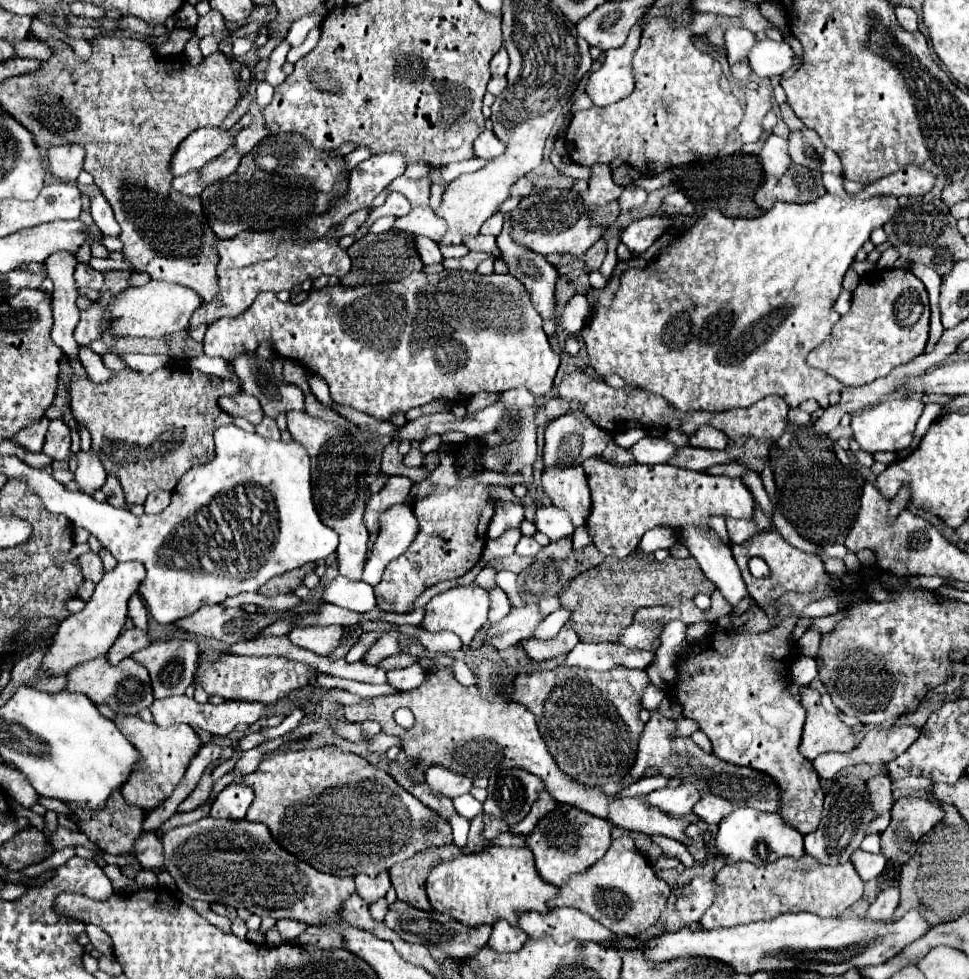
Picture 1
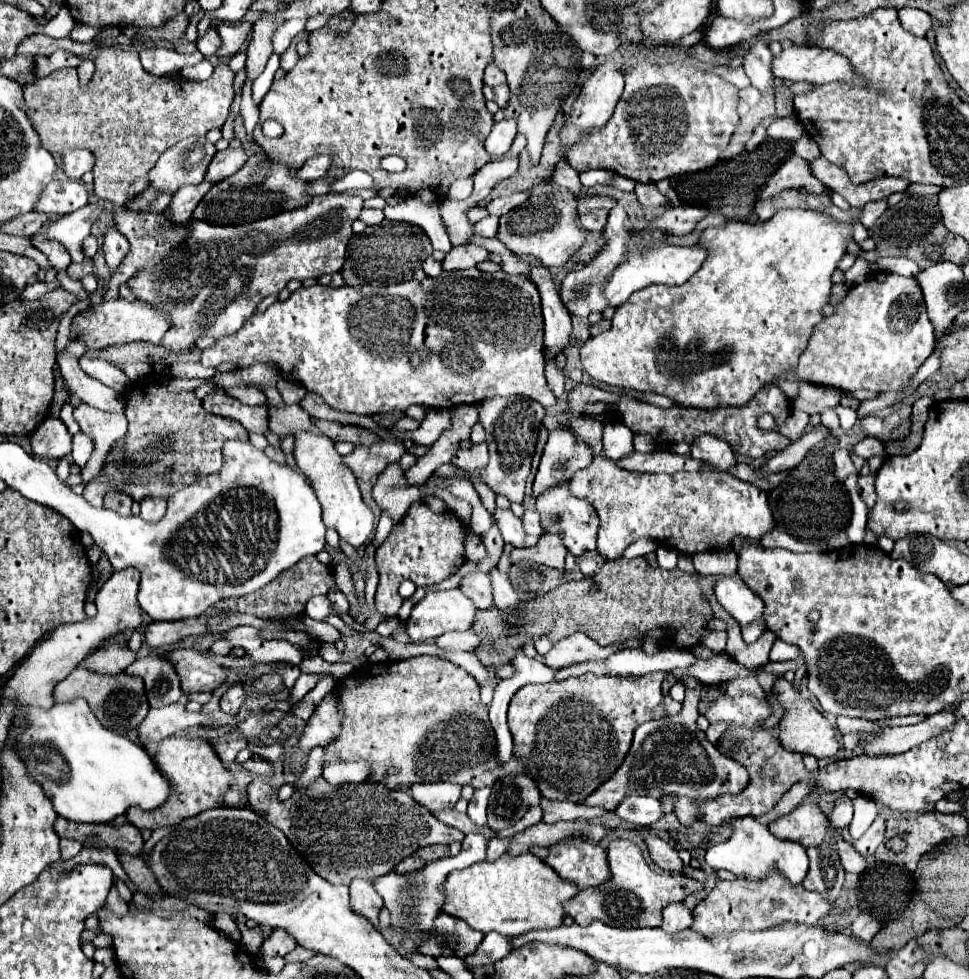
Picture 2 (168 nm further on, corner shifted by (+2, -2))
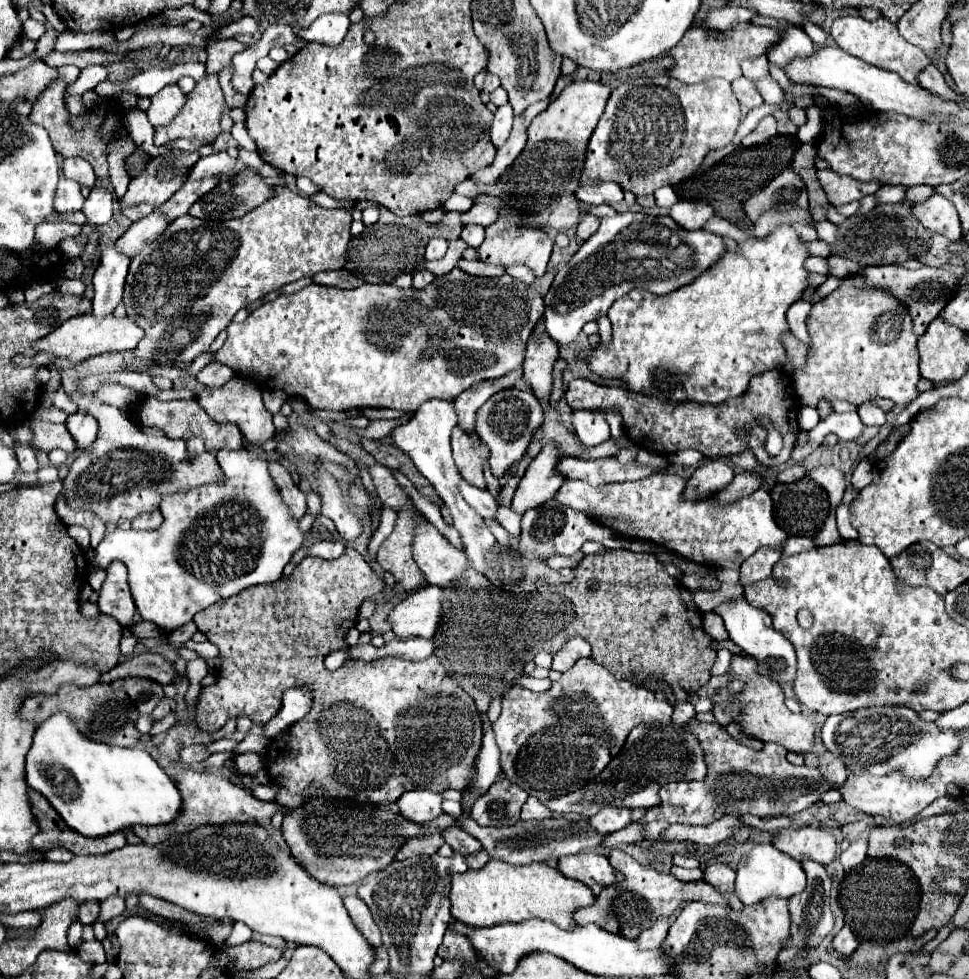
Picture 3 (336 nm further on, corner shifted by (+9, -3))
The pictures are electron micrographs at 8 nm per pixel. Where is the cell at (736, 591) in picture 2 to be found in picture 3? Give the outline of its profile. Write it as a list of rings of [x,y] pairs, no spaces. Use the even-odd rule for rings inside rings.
[[[735,599],[735,601],[727,601],[721,603],[719,607],[715,607],[715,613],[723,617],[725,621],[725,629],[731,637],[731,641],[741,647],[741,651],[749,657],[753,657],[757,661],[757,671],[759,675],[773,679],[775,683],[779,683],[781,687],[785,685],[793,685],[795,681],[795,673],[797,673],[797,657],[795,657],[795,647],[791,645],[791,641],[787,641],[785,637],[779,635],[779,631],[773,629],[769,613],[751,607],[745,599]]]

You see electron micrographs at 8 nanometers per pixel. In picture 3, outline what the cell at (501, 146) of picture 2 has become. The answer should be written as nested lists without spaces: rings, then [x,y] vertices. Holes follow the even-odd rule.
[[[507,103],[495,111],[495,119],[491,125],[491,141],[495,147],[501,147],[507,141],[511,125],[513,125],[513,107]]]

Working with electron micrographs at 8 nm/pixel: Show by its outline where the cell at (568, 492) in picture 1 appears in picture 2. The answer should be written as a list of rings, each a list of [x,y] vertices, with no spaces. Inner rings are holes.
[[[558,484],[548,490],[544,490],[536,498],[536,510],[542,518],[542,526],[550,534],[562,534],[566,548],[574,556],[582,556],[584,552],[596,550],[596,528],[598,528],[598,514],[590,502],[584,502],[582,498],[572,496],[568,490],[568,484]]]

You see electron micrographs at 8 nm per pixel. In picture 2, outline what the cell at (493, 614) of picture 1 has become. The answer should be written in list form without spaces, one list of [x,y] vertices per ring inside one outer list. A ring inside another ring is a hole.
[[[468,574],[462,578],[460,588],[464,588],[464,592],[468,594],[470,600],[474,600],[474,604],[482,610],[488,610],[494,604],[494,596],[492,596],[492,584],[488,574]]]

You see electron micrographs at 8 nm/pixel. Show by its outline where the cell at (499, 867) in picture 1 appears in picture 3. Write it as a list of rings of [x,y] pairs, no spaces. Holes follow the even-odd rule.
[[[495,859],[479,871],[469,869],[465,873],[455,873],[449,897],[451,915],[471,927],[493,927],[497,923],[519,923],[539,917],[557,923],[561,929],[569,929],[577,925],[573,913],[595,903],[595,895],[587,885],[561,875],[559,869],[551,869],[545,863],[517,867]]]

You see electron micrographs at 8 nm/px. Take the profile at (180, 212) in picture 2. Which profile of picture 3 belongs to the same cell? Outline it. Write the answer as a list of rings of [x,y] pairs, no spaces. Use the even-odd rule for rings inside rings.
[[[155,209],[153,213],[149,213],[147,217],[135,221],[117,241],[117,251],[121,251],[121,255],[127,257],[135,257],[139,255],[149,243],[153,243],[169,225],[169,221]]]

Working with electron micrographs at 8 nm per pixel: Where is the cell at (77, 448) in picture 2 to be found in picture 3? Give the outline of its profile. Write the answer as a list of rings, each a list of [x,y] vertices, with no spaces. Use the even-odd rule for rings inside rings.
[[[77,411],[77,413],[69,415],[69,419],[67,419],[65,425],[67,425],[67,429],[71,431],[73,439],[77,441],[79,451],[87,449],[87,447],[97,439],[97,429],[99,429],[99,425],[97,425],[95,417],[91,417],[91,415],[85,413],[85,411]]]

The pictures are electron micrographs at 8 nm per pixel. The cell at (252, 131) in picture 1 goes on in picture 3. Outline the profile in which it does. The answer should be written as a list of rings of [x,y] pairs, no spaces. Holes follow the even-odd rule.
[[[209,177],[209,179],[201,179],[201,181],[187,181],[173,197],[169,197],[159,211],[169,219],[177,219],[181,215],[187,215],[189,207],[205,193],[209,193],[215,185],[219,183],[219,177]]]

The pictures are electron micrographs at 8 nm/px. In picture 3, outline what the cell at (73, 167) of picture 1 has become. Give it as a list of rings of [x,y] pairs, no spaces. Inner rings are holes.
[[[69,157],[63,161],[63,175],[67,179],[77,181],[83,187],[95,187],[97,185],[97,175],[93,173],[93,167],[81,159],[81,157]]]

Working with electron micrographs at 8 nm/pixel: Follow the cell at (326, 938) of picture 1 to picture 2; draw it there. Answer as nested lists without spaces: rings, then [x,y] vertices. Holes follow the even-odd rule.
[[[296,946],[296,948],[286,956],[286,962],[304,962],[304,960],[308,960],[308,958],[312,958],[312,956],[316,956],[312,950],[306,950],[306,948],[302,948],[302,946]]]

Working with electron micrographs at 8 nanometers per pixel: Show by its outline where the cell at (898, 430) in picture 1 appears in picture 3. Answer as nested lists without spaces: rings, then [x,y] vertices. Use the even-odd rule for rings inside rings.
[[[873,403],[859,405],[859,417],[865,425],[883,425],[885,423],[885,411],[881,411]]]

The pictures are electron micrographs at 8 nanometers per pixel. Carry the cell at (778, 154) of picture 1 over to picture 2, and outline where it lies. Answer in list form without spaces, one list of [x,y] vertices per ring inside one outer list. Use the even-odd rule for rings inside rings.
[[[792,154],[768,180],[768,184],[762,188],[760,198],[774,198],[778,192],[786,188],[804,188],[806,192],[812,194],[830,194],[830,188],[826,188],[820,180],[816,180],[810,174],[808,162],[802,160],[800,156]]]

